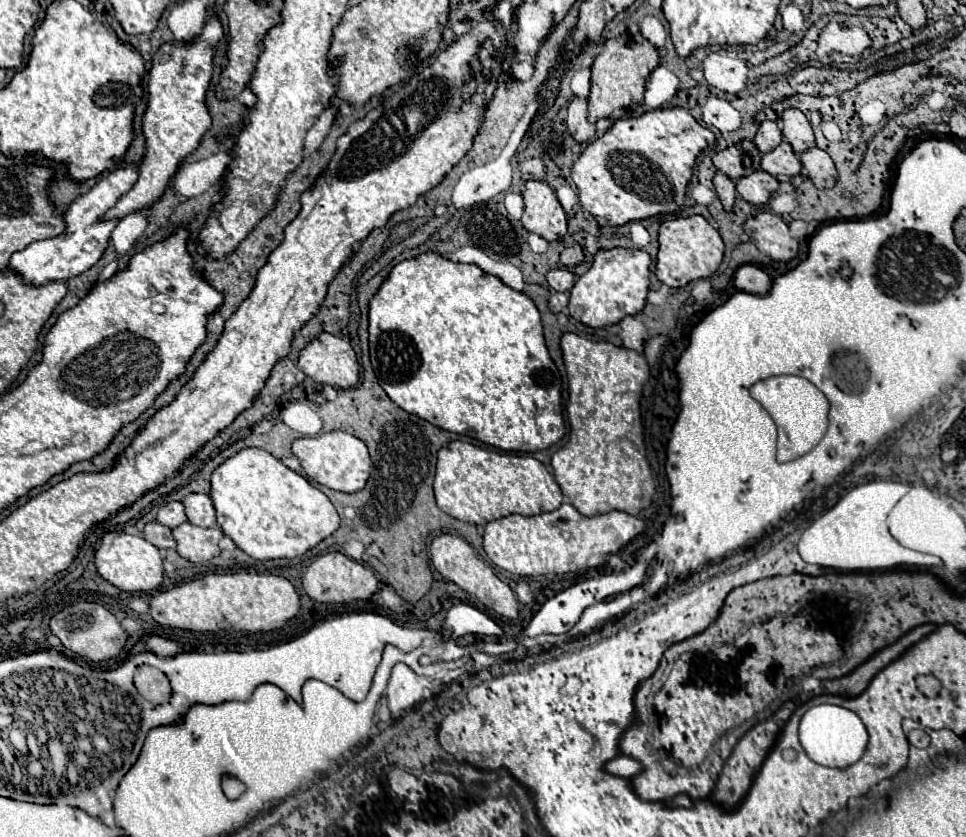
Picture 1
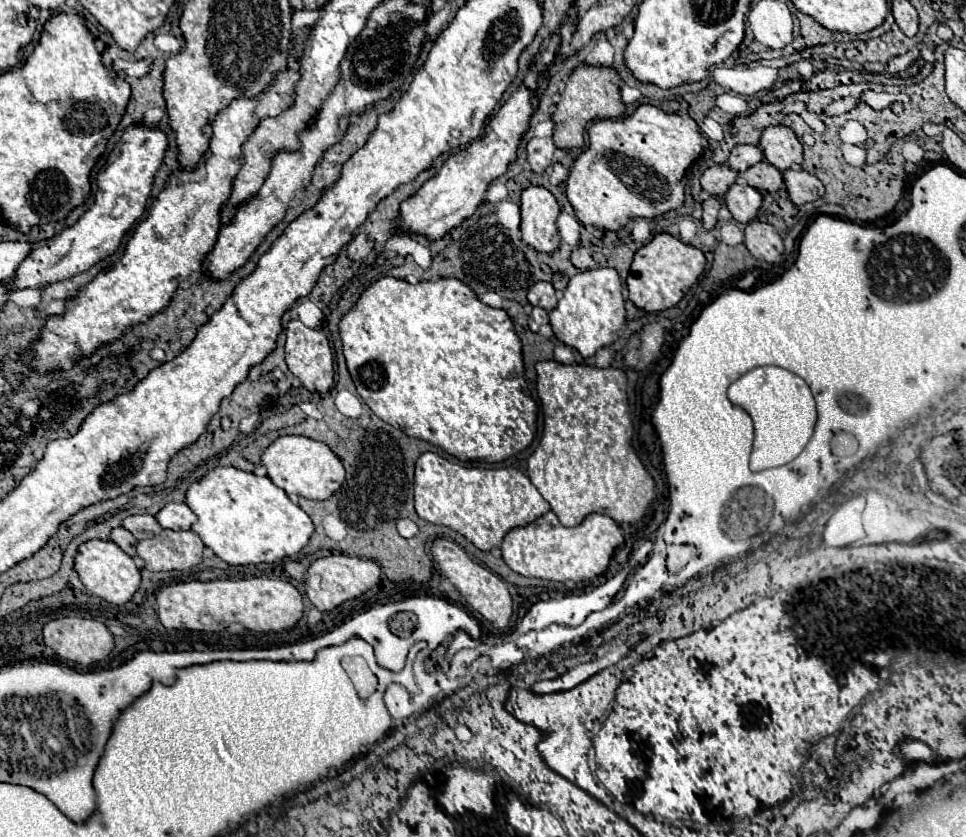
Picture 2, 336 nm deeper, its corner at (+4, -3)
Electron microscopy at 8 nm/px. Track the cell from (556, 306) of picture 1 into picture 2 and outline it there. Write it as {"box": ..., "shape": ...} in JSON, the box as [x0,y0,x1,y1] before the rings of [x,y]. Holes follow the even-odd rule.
{"box":[529,307,549,331],"shape":[[[533,307],[531,315],[529,315],[529,329],[531,331],[539,331],[539,327],[543,323],[549,323],[549,313],[545,309],[539,309],[539,307]]]}

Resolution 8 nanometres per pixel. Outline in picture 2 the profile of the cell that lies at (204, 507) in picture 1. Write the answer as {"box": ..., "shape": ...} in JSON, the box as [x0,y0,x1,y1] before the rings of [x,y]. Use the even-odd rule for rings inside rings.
{"box":[155,503,195,531],"shape":[[[167,503],[155,519],[165,527],[165,529],[185,529],[189,531],[191,525],[195,523],[195,513],[185,505],[185,503]]]}

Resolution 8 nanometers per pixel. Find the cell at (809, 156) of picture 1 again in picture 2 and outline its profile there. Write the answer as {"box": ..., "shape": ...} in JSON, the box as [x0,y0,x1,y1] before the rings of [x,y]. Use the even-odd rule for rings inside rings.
{"box":[783,169,825,205],"shape":[[[787,169],[787,171],[783,171],[783,181],[785,181],[785,187],[787,187],[789,199],[795,205],[811,203],[811,201],[817,201],[825,195],[823,183],[815,175],[807,173],[805,169]]]}

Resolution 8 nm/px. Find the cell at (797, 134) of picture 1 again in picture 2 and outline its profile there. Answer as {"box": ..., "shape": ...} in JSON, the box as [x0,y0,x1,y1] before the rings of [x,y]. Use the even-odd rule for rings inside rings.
{"box":[761,125,803,171],"shape":[[[785,125],[767,127],[761,135],[761,149],[765,159],[779,171],[789,169],[793,163],[803,161],[803,145],[795,131]]]}

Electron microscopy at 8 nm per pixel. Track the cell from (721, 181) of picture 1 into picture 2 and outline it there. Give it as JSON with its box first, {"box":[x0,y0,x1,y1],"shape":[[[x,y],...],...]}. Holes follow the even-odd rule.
{"box":[703,197,719,229],"shape":[[[707,197],[703,201],[703,227],[705,229],[713,229],[717,223],[717,213],[719,213],[719,199],[717,197]]]}

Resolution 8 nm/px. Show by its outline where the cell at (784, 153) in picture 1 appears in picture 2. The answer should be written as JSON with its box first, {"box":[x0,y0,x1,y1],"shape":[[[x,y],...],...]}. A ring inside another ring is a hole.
{"box":[743,161,783,193],"shape":[[[759,161],[757,165],[753,165],[751,169],[747,169],[743,173],[745,183],[759,189],[759,191],[769,191],[775,193],[783,187],[783,173],[779,169],[775,169],[771,163],[767,161]]]}

